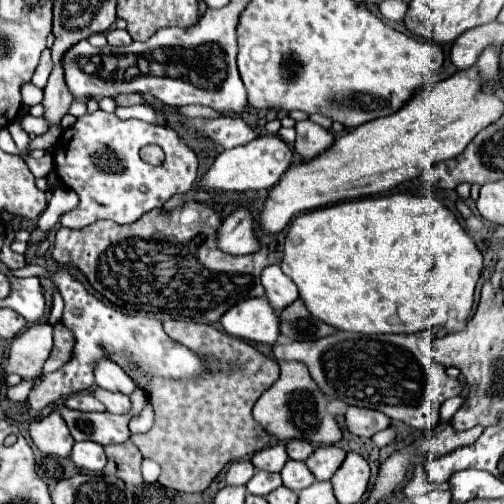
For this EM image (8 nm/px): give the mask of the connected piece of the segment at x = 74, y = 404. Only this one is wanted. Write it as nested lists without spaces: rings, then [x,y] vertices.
[[[76,393],[76,395],[68,397],[66,407],[78,409],[78,411],[106,411],[106,407],[102,407],[102,403],[98,399],[94,399],[94,395],[90,395],[90,393]]]

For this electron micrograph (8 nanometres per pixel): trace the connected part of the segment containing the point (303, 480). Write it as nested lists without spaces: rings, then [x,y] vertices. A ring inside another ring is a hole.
[[[288,461],[286,467],[280,471],[282,475],[282,485],[292,489],[294,493],[306,489],[308,485],[312,485],[316,479],[314,475],[310,475],[310,469],[306,467],[306,463],[298,463],[298,461]]]

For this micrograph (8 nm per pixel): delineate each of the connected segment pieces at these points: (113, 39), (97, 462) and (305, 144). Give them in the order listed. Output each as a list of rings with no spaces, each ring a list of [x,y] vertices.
[[[114,29],[108,32],[107,36],[108,45],[114,45],[114,47],[120,47],[120,45],[128,45],[133,40],[127,30]]]
[[[94,441],[74,443],[70,459],[76,463],[76,467],[88,469],[88,471],[102,471],[104,465],[106,465],[104,447],[98,445],[98,443],[94,443]]]
[[[310,119],[296,123],[295,130],[294,149],[302,159],[312,159],[312,157],[320,155],[324,149],[328,149],[330,143],[334,143],[334,135],[330,131],[322,129],[320,125],[312,123]]]

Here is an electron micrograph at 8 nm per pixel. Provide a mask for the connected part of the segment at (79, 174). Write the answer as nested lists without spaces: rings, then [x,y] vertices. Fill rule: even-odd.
[[[98,109],[92,115],[78,117],[74,127],[62,131],[54,151],[54,171],[60,183],[80,197],[80,203],[60,217],[60,225],[82,229],[96,219],[110,219],[118,225],[134,223],[144,213],[162,207],[170,197],[190,191],[198,173],[198,159],[174,129],[138,119],[122,121],[114,113]],[[150,143],[160,145],[166,153],[166,161],[160,167],[144,163],[138,155],[138,151]],[[140,187],[148,191],[142,193]]]

